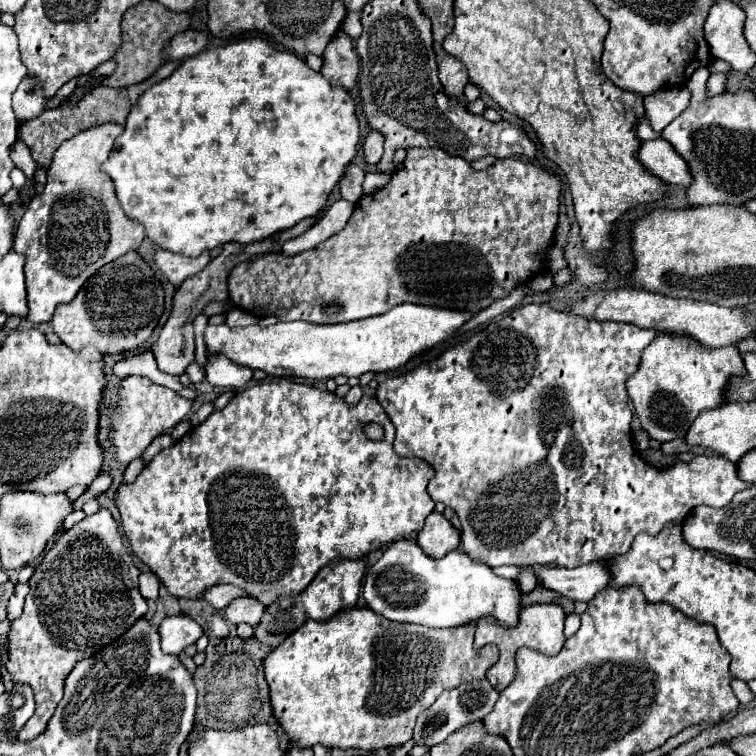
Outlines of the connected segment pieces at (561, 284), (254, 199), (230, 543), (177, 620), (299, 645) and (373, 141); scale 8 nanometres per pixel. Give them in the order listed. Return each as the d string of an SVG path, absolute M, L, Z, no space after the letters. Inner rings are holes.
M565 266L565 268L561 268L559 272L553 274L553 286L555 286L555 288L565 288L565 286L571 282L571 278L573 278L573 274L571 274L571 270Z
M249 36L227 46L207 48L199 56L185 58L183 64L167 80L151 86L137 100L135 108L131 108L125 132L115 140L115 148L111 150L109 160L103 164L103 170L113 178L115 192L125 214L145 226L145 234L153 244L183 256L199 256L201 252L213 250L227 242L251 244L265 240L277 232L293 228L305 218L317 216L325 208L327 198L339 184L341 176L347 172L347 164L351 164L351 160L355 158L359 134L361 132L359 118L355 114L355 102L343 86L335 86L333 90L333 84L321 72L311 70L297 54L289 50L279 50L258 36Z
M275 380L267 384L255 384L245 388L243 392L237 392L223 410L213 412L203 424L191 428L181 440L159 452L151 464L143 468L143 472L137 476L133 484L121 484L119 496L117 496L117 508L121 512L121 526L125 536L129 538L131 550L141 558L145 566L149 566L165 584L171 596L175 598L191 598L201 600L205 590L217 584L235 584L239 588L247 588L255 596L255 600L269 606L277 598L283 596L295 596L307 588L307 584L315 578L315 574L325 568L335 558L343 560L361 560L369 552L375 552L391 542L411 538L417 534L425 518L433 512L435 502L427 494L427 484L433 476L431 464L427 464L421 458L403 458L393 450L393 438L395 428L383 408L377 404L373 396L363 396L359 404L349 406L343 398L337 398L335 394L327 390L319 390L309 384L293 382L293 380ZM367 424L379 424L383 426L383 440L371 440L365 434Z
M179 614L179 616L163 618L163 622L159 626L159 636L161 636L161 648L165 652L179 654L189 644L197 642L203 636L203 630L193 618Z
M353 608L353 610L341 610L327 622L315 622L307 620L299 630L291 634L287 642L283 642L279 648L275 648L267 660L265 660L265 676L271 688L271 704L273 704L273 714L277 722L283 726L287 736L291 738L293 746L301 748L311 748L315 744L323 744L325 748L363 748L363 750L379 750L379 748L397 748L411 740L411 732L415 726L415 718L427 710L437 696L453 686L459 686L463 682L475 682L483 680L487 670L499 660L499 650L497 646L485 646L483 650L473 648L473 634L475 634L475 624L467 626L457 626L457 628L425 628L425 626L411 626L411 624L401 624L401 622L391 622L381 614L375 614L371 608Z
M371 132L363 144L363 150L365 150L365 162L371 168L375 168L383 156L383 136L379 132Z

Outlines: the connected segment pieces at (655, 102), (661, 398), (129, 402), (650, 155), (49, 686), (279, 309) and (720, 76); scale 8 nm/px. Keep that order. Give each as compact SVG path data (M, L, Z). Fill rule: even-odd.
M685 86L665 88L645 98L647 120L651 128L657 132L661 132L669 122L673 122L687 106L689 106L689 92Z
M661 334L643 352L643 360L641 360L639 370L635 372L635 376L631 376L627 380L627 390L633 400L633 406L635 406L639 420L641 420L643 430L647 430L653 440L669 442L669 440L685 436L699 412L703 412L707 408L719 408L725 402L725 392L727 392L731 378L745 376L745 374L747 374L747 370L743 366L743 358L739 356L739 350L735 346L711 350L691 338Z
M143 376L123 378L123 388L119 390L119 408L115 414L111 444L115 446L115 454L119 462L131 462L143 454L143 450L151 444L151 440L159 434L175 428L189 414L189 400L181 398L177 392L153 384Z
M663 138L643 142L639 148L639 160L649 172L667 184L689 186L693 182L689 164Z
M105 508L75 524L75 528L65 530L65 534L59 540L55 540L53 548L47 550L41 566L29 578L29 594L25 598L23 614L15 622L11 622L7 636L9 650L5 668L11 674L13 682L31 686L37 702L35 714L19 730L17 738L21 742L33 740L45 730L59 700L63 698L63 682L67 674L73 670L73 666L83 658L93 656L97 650L111 644L119 636L123 636L127 628L135 624L135 620L141 620L147 614L147 600L143 600L143 596L139 594L139 574L141 570L133 564L133 558L125 550L117 522Z
M413 148L413 150L407 150L407 160L405 160L403 168L399 168L393 174L393 180L389 182L387 188L373 192L373 194L365 194L357 202L353 216L349 218L347 226L339 234L331 236L329 240L319 244L315 250L309 250L309 252L303 252L297 256L285 256L285 254L271 252L271 254L263 254L255 260L239 264L239 268L235 268L235 272L231 272L229 296L237 308L249 310L257 318L275 316L281 322L291 322L291 320L307 320L307 322L319 322L319 324L349 322L349 320L383 314L383 312L391 310L393 306L405 304L405 302L449 308L449 310L459 310L459 312L471 312L471 304L475 304L475 308L479 308L477 304L491 304L499 298L505 298L511 290L515 290L519 284L525 284L533 276L549 272L549 264L545 262L545 256L549 254L549 250L553 246L553 236L555 236L555 228L557 228L559 192L561 192L561 184L553 174L549 174L543 168L537 168L533 164L515 160L515 158L511 158L511 162L507 162L507 160L495 162L487 170L475 172L469 166L469 162L465 162L463 158L457 158L457 156L447 156L447 152L443 152L441 148Z
M713 72L711 74L711 78L709 78L709 94L721 94L721 92L725 92L725 82L727 82L727 74L723 74L723 72Z

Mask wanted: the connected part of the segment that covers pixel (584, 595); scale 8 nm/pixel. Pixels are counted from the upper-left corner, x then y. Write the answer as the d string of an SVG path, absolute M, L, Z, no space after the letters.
M591 562L585 566L539 566L529 570L537 576L543 588L555 590L567 598L589 602L599 590L609 586L609 568L605 562Z

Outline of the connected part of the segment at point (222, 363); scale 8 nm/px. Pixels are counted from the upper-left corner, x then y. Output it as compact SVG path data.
M215 354L207 362L207 380L213 386L229 386L229 388L243 388L251 382L253 370L233 364L221 354Z

